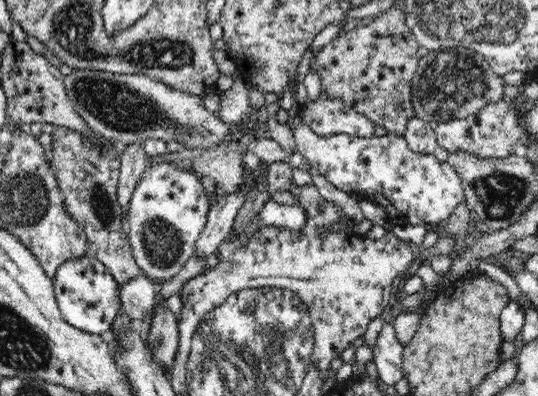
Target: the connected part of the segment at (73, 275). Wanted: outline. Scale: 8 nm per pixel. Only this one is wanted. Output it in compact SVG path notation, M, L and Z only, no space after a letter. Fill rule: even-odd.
M89 254L65 261L53 278L55 282L55 297L63 318L75 328L106 336L115 316L119 314L119 304L105 304L105 294L101 290L91 290L93 280L89 280Z

